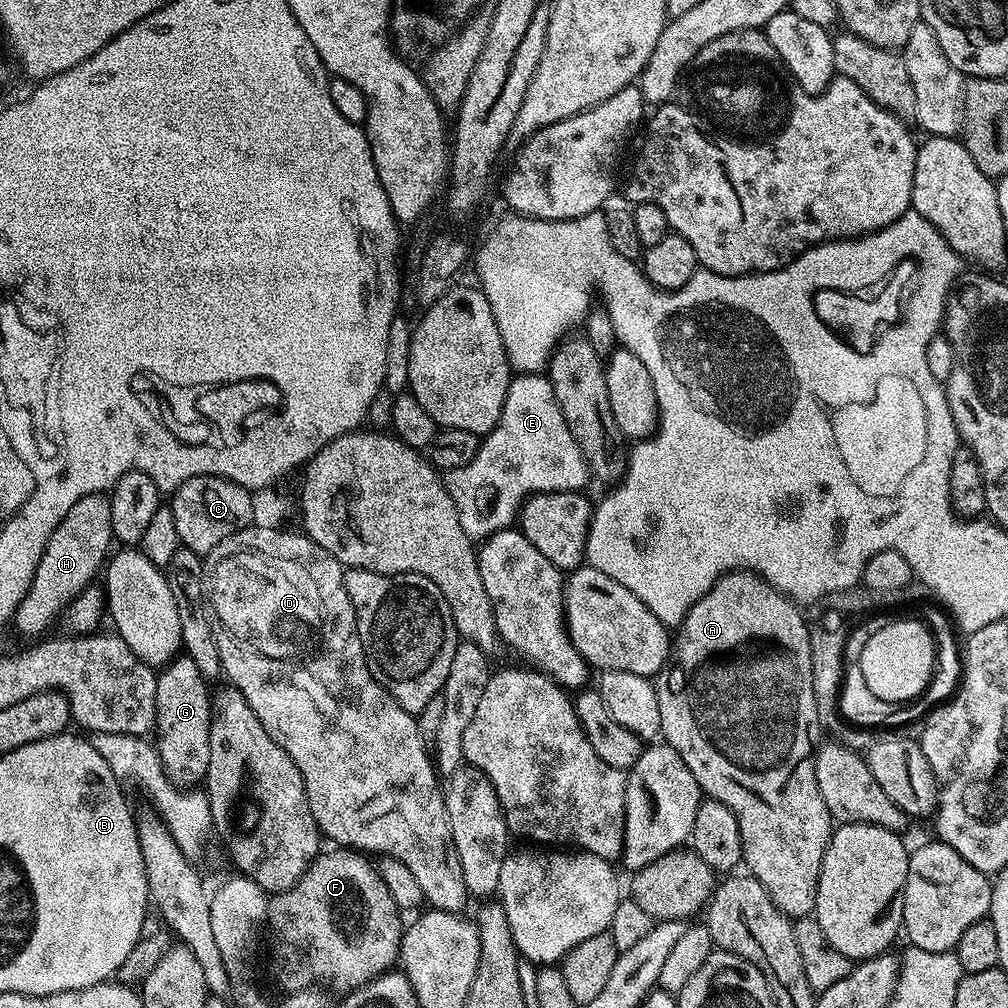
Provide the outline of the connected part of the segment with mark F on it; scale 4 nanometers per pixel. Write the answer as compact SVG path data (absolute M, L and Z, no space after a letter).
M355 850L332 851L336 852L317 856L294 887L275 893L268 901L266 932L268 928L272 935L272 976L288 994L313 987L314 982L320 982L316 980L325 980L339 994L354 992L383 972L393 971L400 958L402 913L390 898L377 865Z

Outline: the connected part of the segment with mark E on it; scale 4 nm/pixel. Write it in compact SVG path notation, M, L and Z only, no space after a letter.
M544 374L513 375L506 390L502 414L494 430L481 439L474 462L443 477L450 498L454 498L458 522L462 522L462 530L466 530L466 534L474 542L483 542L502 529L513 527L529 496L536 496L539 492L579 492L585 487L583 484L587 480L590 480L588 464L584 461L574 434L570 434L570 426L566 426L566 418L562 418L562 410L554 398L552 383Z

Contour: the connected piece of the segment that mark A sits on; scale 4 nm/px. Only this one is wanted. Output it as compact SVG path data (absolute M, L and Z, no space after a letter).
M747 570L726 572L716 579L714 586L710 586L710 590L702 594L702 598L694 602L692 609L685 614L683 622L671 641L664 669L656 673L654 677L658 694L660 736L663 743L672 747L678 754L678 758L686 762L686 770L694 774L694 782L698 782L701 793L707 799L722 802L734 812L734 818L738 820L738 834L742 836L743 867L766 890L766 894L770 894L774 906L778 906L778 910L782 910L782 914L789 918L813 915L816 907L816 886L820 877L820 866L826 854L826 846L834 831L832 815L830 810L826 810L826 802L822 802L822 794L818 794L818 784L814 778L814 762L818 747L816 732L819 733L821 727L814 702L814 678L810 670L810 627L808 628L803 614L796 608L799 608L797 601L784 596L755 572Z

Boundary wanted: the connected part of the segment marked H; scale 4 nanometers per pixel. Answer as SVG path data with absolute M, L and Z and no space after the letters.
M103 492L86 494L70 506L66 518L58 522L58 530L50 534L46 542L46 550L42 550L42 558L38 562L38 570L34 570L34 582L30 582L30 590L26 590L26 598L16 608L14 628L24 636L40 638L55 620L63 617L68 604L74 602L101 575L110 549L114 544L112 535L112 519L110 518L111 499Z

